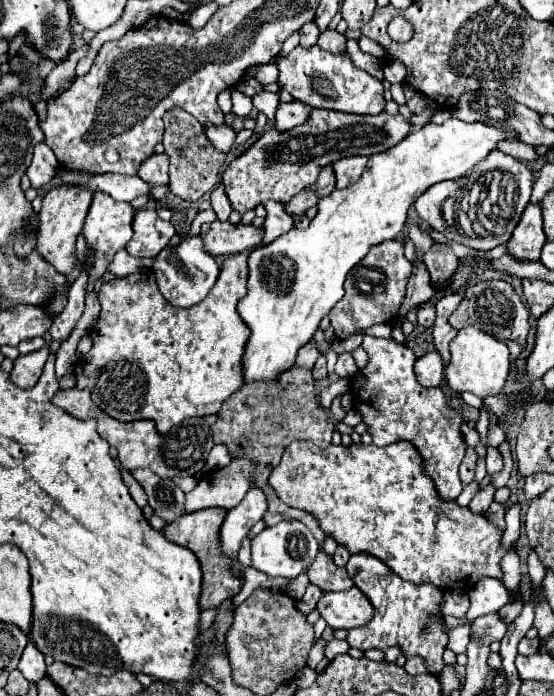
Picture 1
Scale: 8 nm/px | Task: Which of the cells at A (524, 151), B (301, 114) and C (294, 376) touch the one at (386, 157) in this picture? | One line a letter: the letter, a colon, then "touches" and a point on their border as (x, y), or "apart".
A: touches (505, 140)
B: apart
C: touches (270, 379)

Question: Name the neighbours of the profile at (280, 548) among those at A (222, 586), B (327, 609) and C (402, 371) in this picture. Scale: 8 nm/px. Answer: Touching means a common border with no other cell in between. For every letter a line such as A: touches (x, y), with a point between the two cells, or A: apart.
A: apart
B: apart
C: apart

